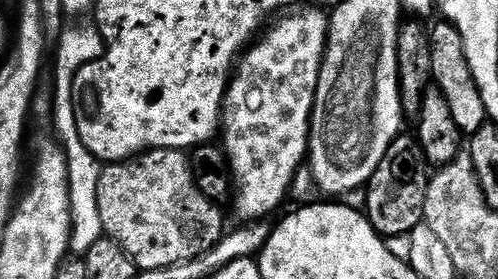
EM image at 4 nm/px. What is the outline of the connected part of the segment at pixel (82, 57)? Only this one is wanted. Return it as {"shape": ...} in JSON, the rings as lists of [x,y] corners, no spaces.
{"shape":[[[90,22],[83,23],[80,27],[71,27],[71,25],[64,26],[63,32],[61,33],[61,37],[59,38],[58,43],[54,44],[53,51],[55,51],[55,99],[53,95],[53,102],[49,107],[49,119],[52,119],[55,122],[55,131],[54,134],[57,136],[57,142],[60,147],[63,149],[63,156],[65,157],[65,161],[67,162],[67,180],[69,181],[69,209],[71,210],[71,232],[69,233],[69,241],[67,242],[67,246],[69,248],[70,254],[75,257],[81,257],[85,252],[89,249],[89,245],[93,245],[93,241],[97,241],[103,235],[103,226],[101,225],[101,213],[97,213],[97,177],[99,176],[99,169],[101,166],[100,160],[96,159],[93,153],[89,153],[89,149],[85,149],[85,141],[81,141],[81,137],[77,133],[77,110],[75,111],[75,107],[71,104],[71,91],[73,92],[73,84],[75,82],[75,74],[77,73],[77,69],[81,65],[85,65],[86,63],[92,63],[93,60],[99,58],[100,55],[103,54],[104,42],[102,35],[99,34],[99,28],[92,25]]]}

